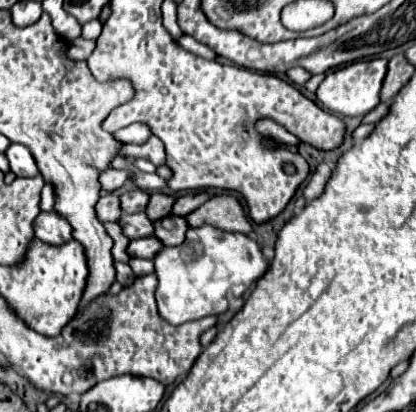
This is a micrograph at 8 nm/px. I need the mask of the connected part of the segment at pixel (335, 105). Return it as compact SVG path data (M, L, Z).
M387 59L355 61L347 67L329 71L317 89L317 99L331 113L339 113L339 115L347 115L347 117L363 117L373 107L377 107L385 73L387 73Z

